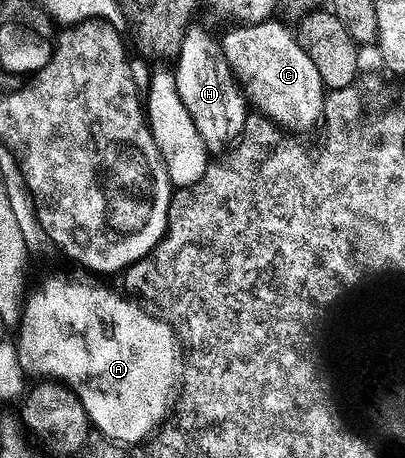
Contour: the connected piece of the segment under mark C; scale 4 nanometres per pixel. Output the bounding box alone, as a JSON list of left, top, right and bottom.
[220,18,324,134]

